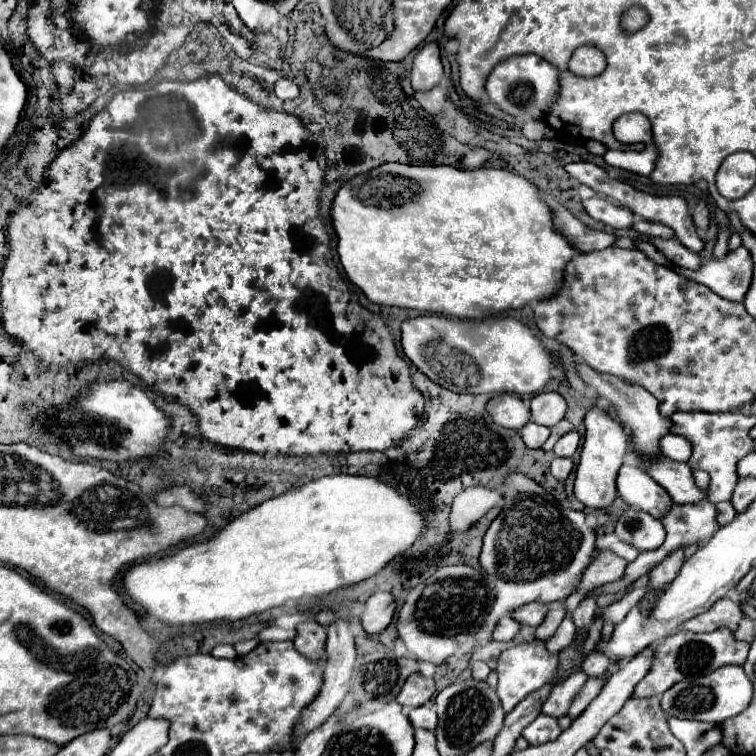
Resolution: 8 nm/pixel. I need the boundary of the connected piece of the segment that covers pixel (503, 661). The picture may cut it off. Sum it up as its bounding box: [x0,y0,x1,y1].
[498,641,558,711]

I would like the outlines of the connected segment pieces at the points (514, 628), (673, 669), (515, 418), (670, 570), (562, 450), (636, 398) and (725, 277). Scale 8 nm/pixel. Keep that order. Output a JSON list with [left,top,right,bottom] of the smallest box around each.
[[494,617,520,641],[634,629,750,697],[486,393,530,429],[642,547,684,609],[554,431,580,457],[576,361,670,457],[672,247,752,301]]

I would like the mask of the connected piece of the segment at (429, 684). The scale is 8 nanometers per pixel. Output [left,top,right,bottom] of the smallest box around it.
[396,673,436,709]

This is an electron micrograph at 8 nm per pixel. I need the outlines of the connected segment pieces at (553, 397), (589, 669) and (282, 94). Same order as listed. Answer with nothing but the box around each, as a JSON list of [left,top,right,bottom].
[[532,393,566,427],[582,651,610,679],[274,79,298,101]]

